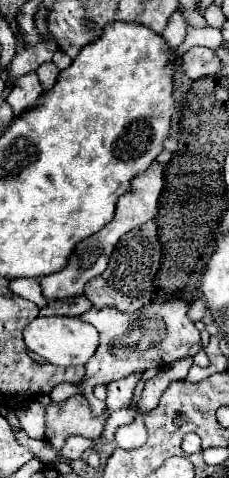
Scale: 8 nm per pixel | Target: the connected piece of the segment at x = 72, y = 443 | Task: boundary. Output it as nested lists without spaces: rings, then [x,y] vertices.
[[[68,438],[62,454],[64,454],[66,458],[70,458],[70,460],[76,460],[76,458],[80,458],[80,456],[84,454],[84,450],[90,448],[90,446],[94,446],[92,440],[84,440],[84,438]]]

